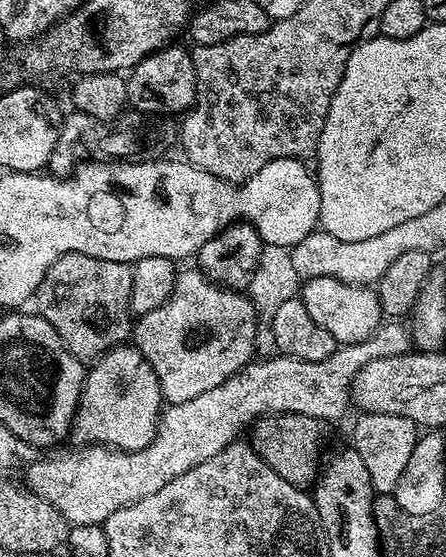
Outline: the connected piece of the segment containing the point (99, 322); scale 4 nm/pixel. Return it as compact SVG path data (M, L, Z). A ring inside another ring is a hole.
M62 254L45 272L33 299L37 312L61 336L74 358L94 360L115 346L124 345L133 334L129 304L131 266L117 260L97 260L84 254Z

